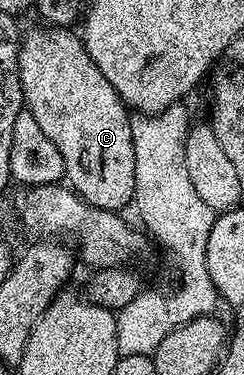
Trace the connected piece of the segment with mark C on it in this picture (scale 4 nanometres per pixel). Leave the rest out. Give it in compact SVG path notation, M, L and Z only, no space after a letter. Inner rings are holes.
M38 27L19 42L19 78L23 88L26 112L37 119L45 135L61 151L65 177L88 205L98 209L123 211L132 204L135 195L135 164L133 163L132 114L117 95L117 91L101 75L101 71L83 45L82 36L67 27Z

